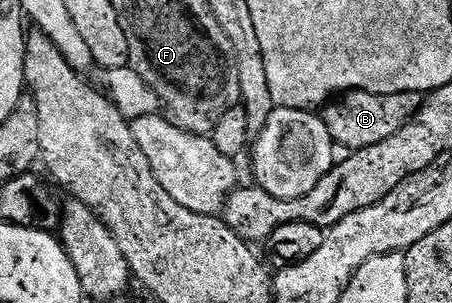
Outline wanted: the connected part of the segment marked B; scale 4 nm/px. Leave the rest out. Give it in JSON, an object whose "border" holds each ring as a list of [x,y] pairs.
{"border":[[[348,91],[342,97],[328,102],[322,108],[323,124],[329,129],[332,139],[340,148],[347,147],[348,152],[360,151],[369,145],[377,145],[393,137],[418,114],[424,103],[424,96],[418,91],[400,95],[374,95],[364,91]]]}

